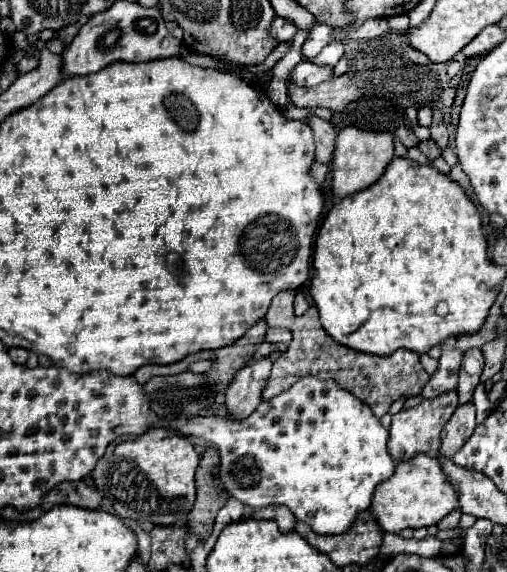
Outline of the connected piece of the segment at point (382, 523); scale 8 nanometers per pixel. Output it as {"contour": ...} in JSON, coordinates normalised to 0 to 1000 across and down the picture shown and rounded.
{"contour":[[[817,794],[805,804],[785,804],[777,829],[742,853],[730,881],[730,895],[738,899],[746,920],[777,934],[797,923],[864,916],[895,888],[903,888],[899,857],[884,836],[872,832],[864,804],[844,794]]]}

